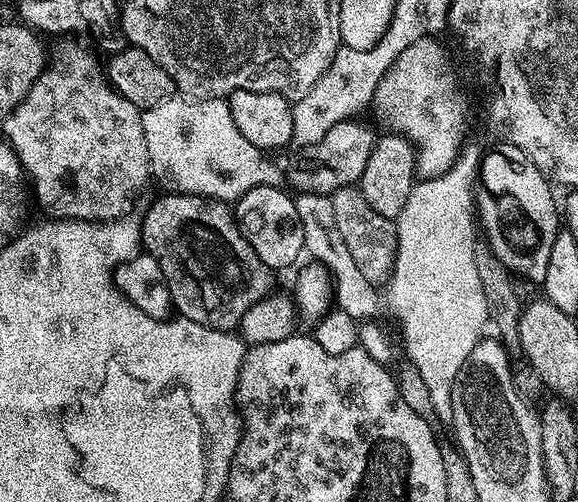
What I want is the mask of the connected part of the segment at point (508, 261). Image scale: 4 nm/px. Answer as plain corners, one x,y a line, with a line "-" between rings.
502,151
488,152
482,164
477,164
476,223
481,234
486,234
485,245
507,270
538,285
560,230
560,207
554,204
547,176
529,162

